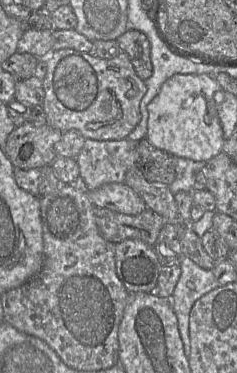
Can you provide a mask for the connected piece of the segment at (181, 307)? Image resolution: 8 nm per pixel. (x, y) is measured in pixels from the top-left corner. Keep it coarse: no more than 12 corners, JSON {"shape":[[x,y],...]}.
{"shape":[[190,258],[171,296],[185,355],[194,303],[220,287],[212,270]]}

